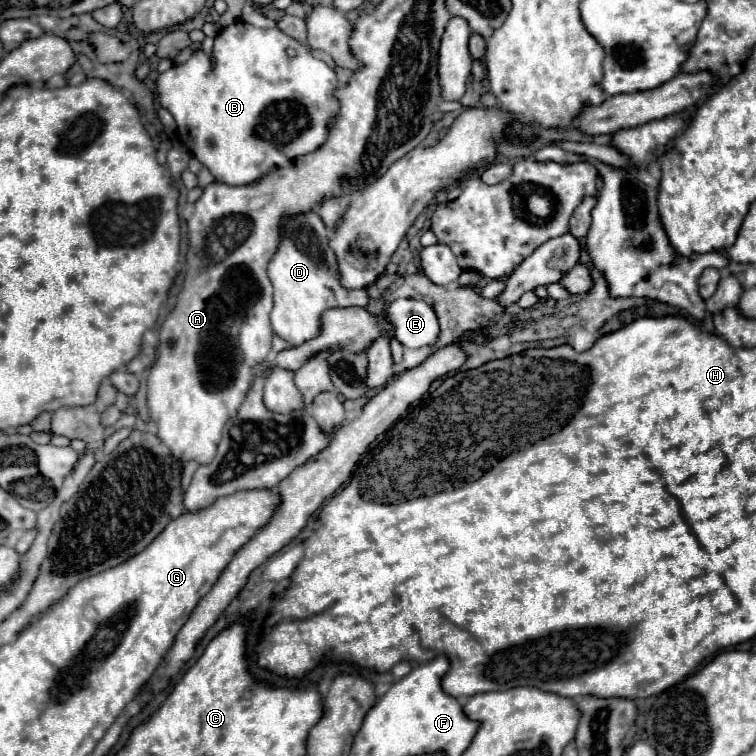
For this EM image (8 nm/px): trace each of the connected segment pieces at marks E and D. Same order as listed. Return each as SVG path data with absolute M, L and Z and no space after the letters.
M396 297L386 307L388 323L394 327L396 339L408 347L418 349L430 345L438 337L438 319L432 309L422 299L416 297Z
M316 211L298 213L282 221L282 239L268 263L268 277L274 287L274 309L270 313L272 329L290 345L300 345L316 337L320 313L328 307L362 307L368 309L366 289L344 289L338 281L336 259L328 247L328 229Z

